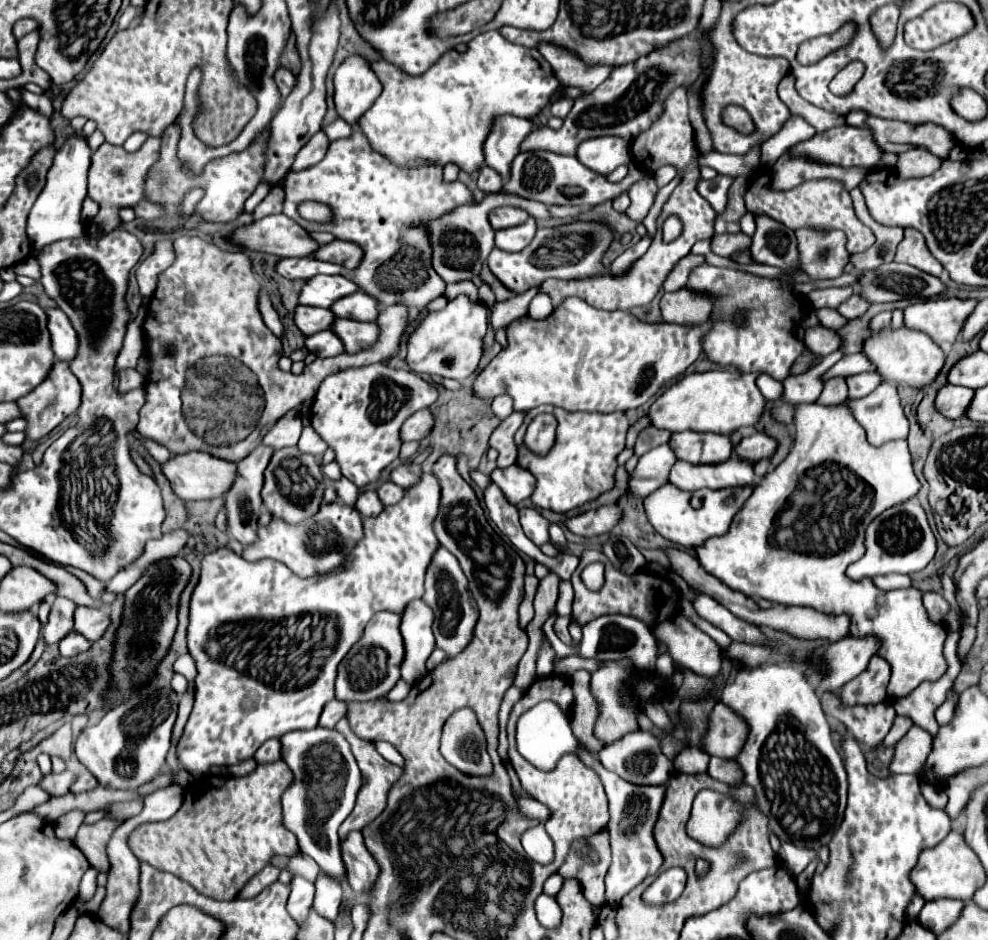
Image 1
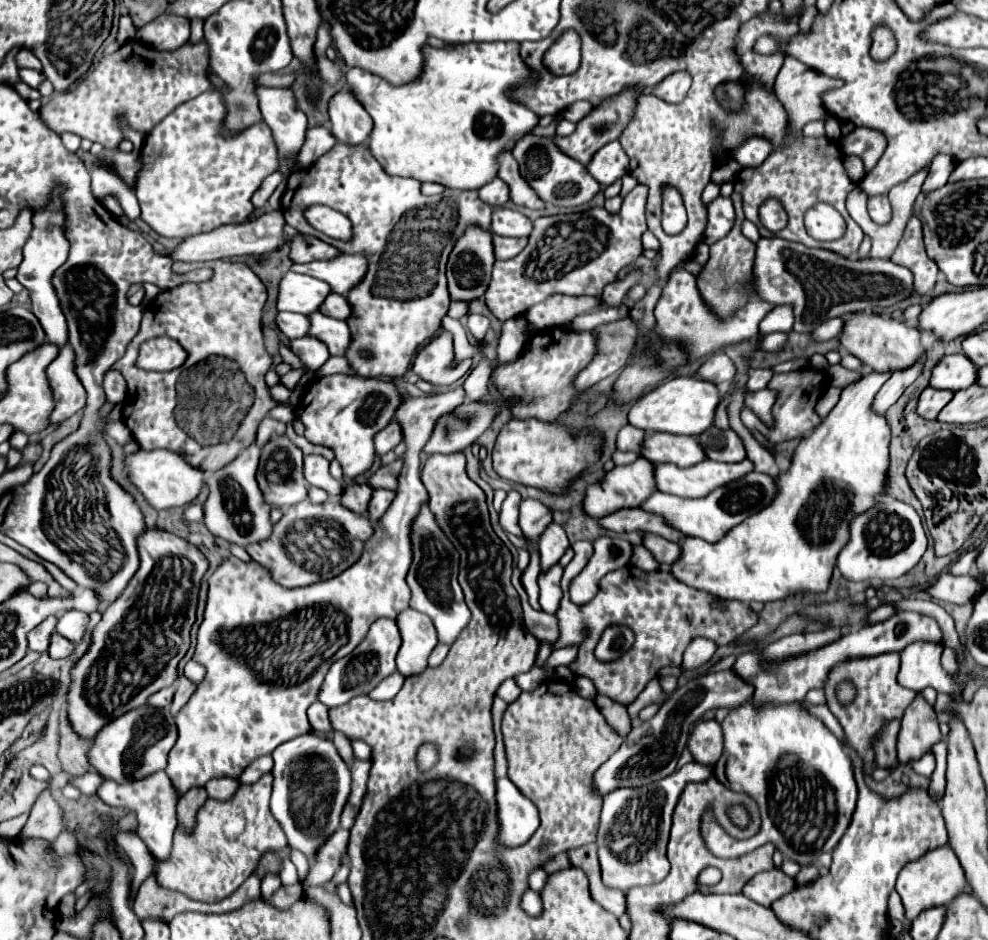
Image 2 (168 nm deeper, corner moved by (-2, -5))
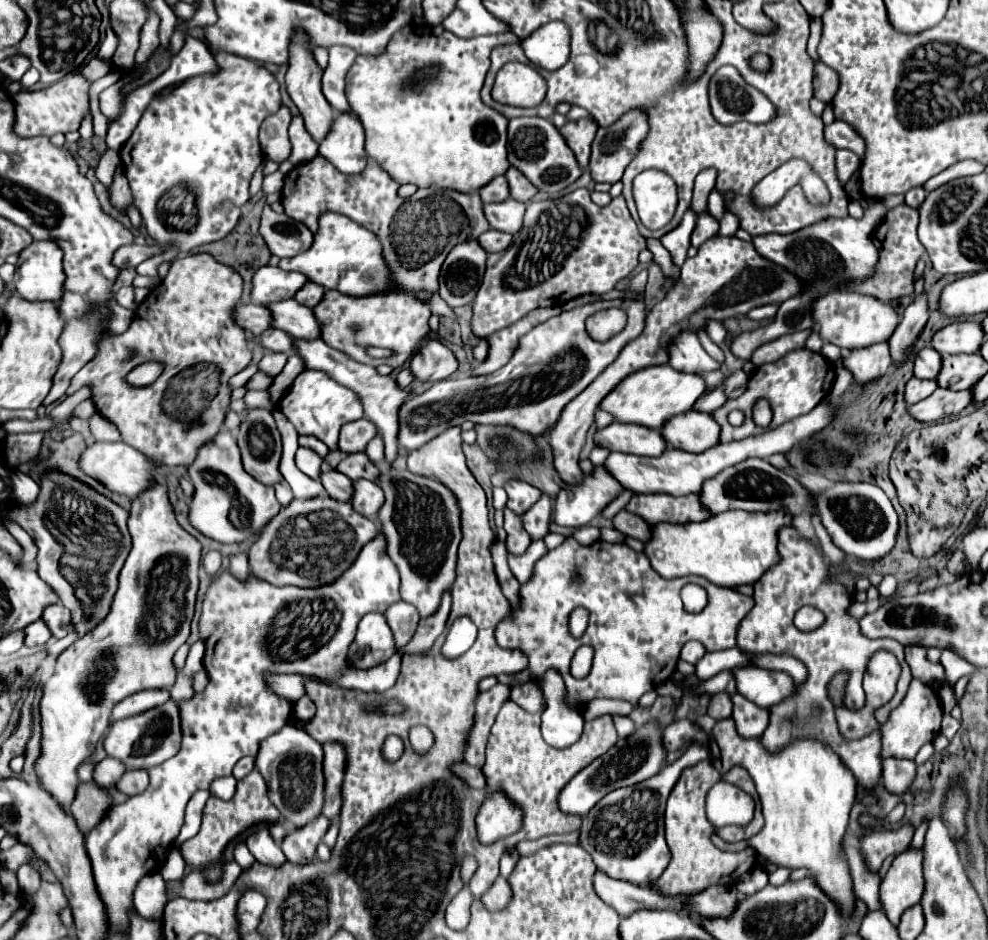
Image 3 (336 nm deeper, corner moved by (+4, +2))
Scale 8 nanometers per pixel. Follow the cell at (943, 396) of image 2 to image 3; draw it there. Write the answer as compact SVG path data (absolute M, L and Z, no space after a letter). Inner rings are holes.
M912 377L912 379L908 381L908 385L906 385L906 393L904 393L904 397L906 397L906 405L910 407L910 405L914 405L914 403L926 399L926 397L932 395L936 389L938 389L938 383L936 383L936 381L924 381L924 379L916 379L916 377Z

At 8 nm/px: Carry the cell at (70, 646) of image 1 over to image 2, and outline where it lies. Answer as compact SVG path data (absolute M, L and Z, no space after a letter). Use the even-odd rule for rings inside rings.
M52 634L50 636L50 648L48 648L48 654L52 656L52 658L66 658L66 656L70 656L72 654L72 650L74 650L74 644L70 642L70 640L64 640L60 634Z

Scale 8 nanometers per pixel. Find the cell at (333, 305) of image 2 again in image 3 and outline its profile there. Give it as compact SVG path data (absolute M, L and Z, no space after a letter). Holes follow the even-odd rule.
M308 283L308 285L304 285L304 289L302 289L300 293L296 293L296 299L298 299L298 303L302 303L302 305L316 307L316 305L322 301L324 293L326 293L326 289L324 289L322 285L318 285L318 283Z

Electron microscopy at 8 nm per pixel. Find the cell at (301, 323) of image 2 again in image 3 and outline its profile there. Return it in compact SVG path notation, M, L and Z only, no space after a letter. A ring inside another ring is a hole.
M238 305L238 309L234 309L234 317L238 321L238 325L242 325L246 331L258 335L264 333L266 329L272 327L272 311L264 305Z

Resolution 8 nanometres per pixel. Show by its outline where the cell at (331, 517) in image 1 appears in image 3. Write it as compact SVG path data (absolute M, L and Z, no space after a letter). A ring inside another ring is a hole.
M328 495L312 499L292 499L292 503L262 529L250 547L250 571L274 585L320 587L332 583L358 557L360 549L374 539L378 525L366 519L350 503L336 501Z

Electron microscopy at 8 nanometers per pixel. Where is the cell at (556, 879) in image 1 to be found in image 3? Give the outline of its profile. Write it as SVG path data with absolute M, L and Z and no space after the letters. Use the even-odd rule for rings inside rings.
M510 849L510 851L506 851L506 853L502 855L502 859L500 859L500 875L502 875L504 879L508 879L508 877L512 875L518 859L520 859L520 855L518 855L516 849Z

